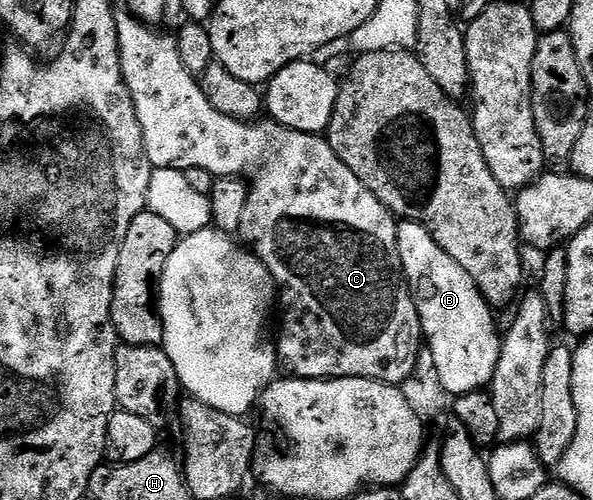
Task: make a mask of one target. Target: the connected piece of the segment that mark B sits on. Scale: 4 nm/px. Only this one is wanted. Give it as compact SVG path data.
M404 221L397 226L396 232L404 275L410 284L412 299L416 302L420 314L420 330L426 340L426 347L434 357L436 378L442 381L442 385L452 397L485 390L498 369L502 346L502 331L501 328L496 328L496 319L492 316L495 315L493 308L485 301L474 277L470 277L470 273L466 273L466 269L462 269L462 265L458 265L458 261L454 261L454 257L450 257L450 253L446 253L442 245L438 245L438 241L434 241L432 234L423 225Z

